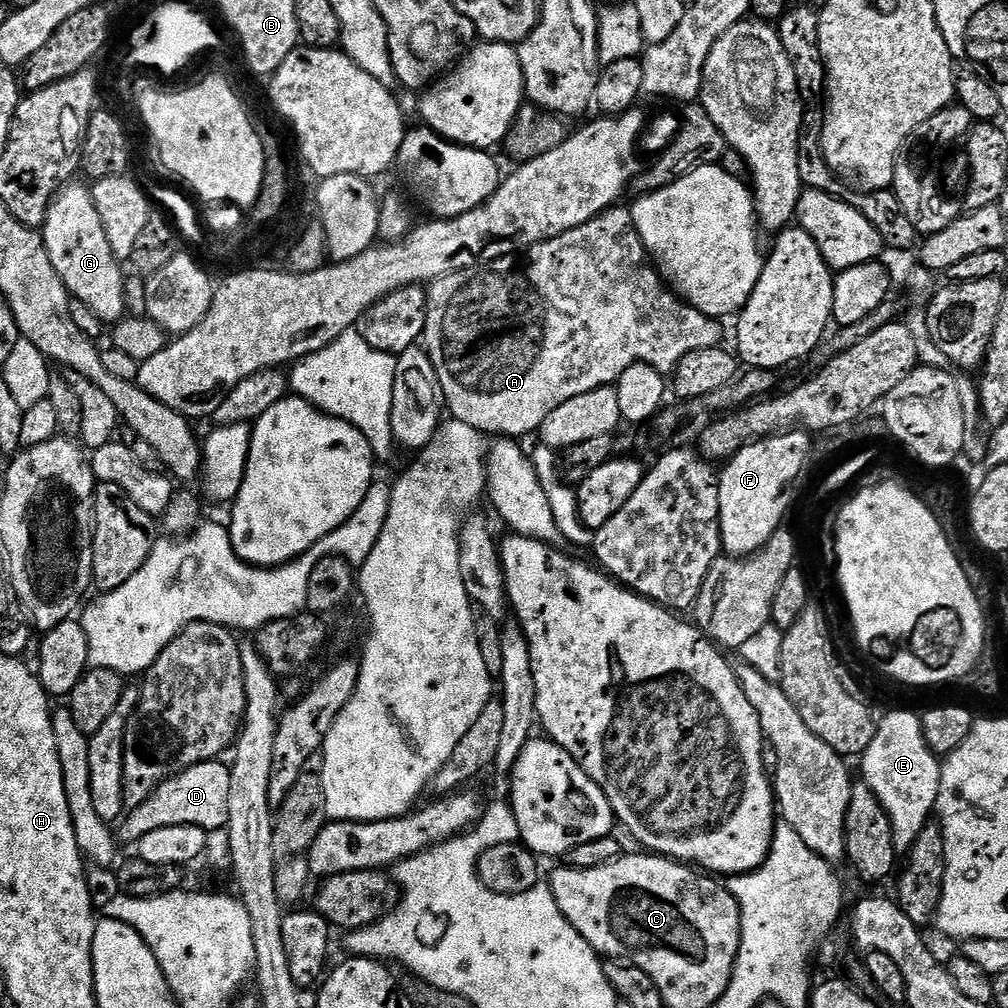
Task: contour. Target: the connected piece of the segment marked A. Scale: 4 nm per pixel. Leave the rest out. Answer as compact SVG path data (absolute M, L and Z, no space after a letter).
M610 207L590 222L574 230L566 230L566 234L558 238L550 238L546 242L535 244L523 254L503 256L488 264L458 270L440 280L431 281L426 292L427 316L422 344L432 360L437 378L440 379L447 411L455 419L474 426L482 434L497 432L495 435L500 438L521 438L520 436L528 436L531 432L533 435L539 433L547 416L557 410L558 406L578 395L615 385L621 374L632 364L648 364L661 374L668 374L675 369L679 360L691 351L715 348L721 343L724 328L720 324L723 323L719 319L702 314L666 287L659 271L653 267L646 255L645 246L636 232L636 223L632 221L631 211L627 207L620 207Z

